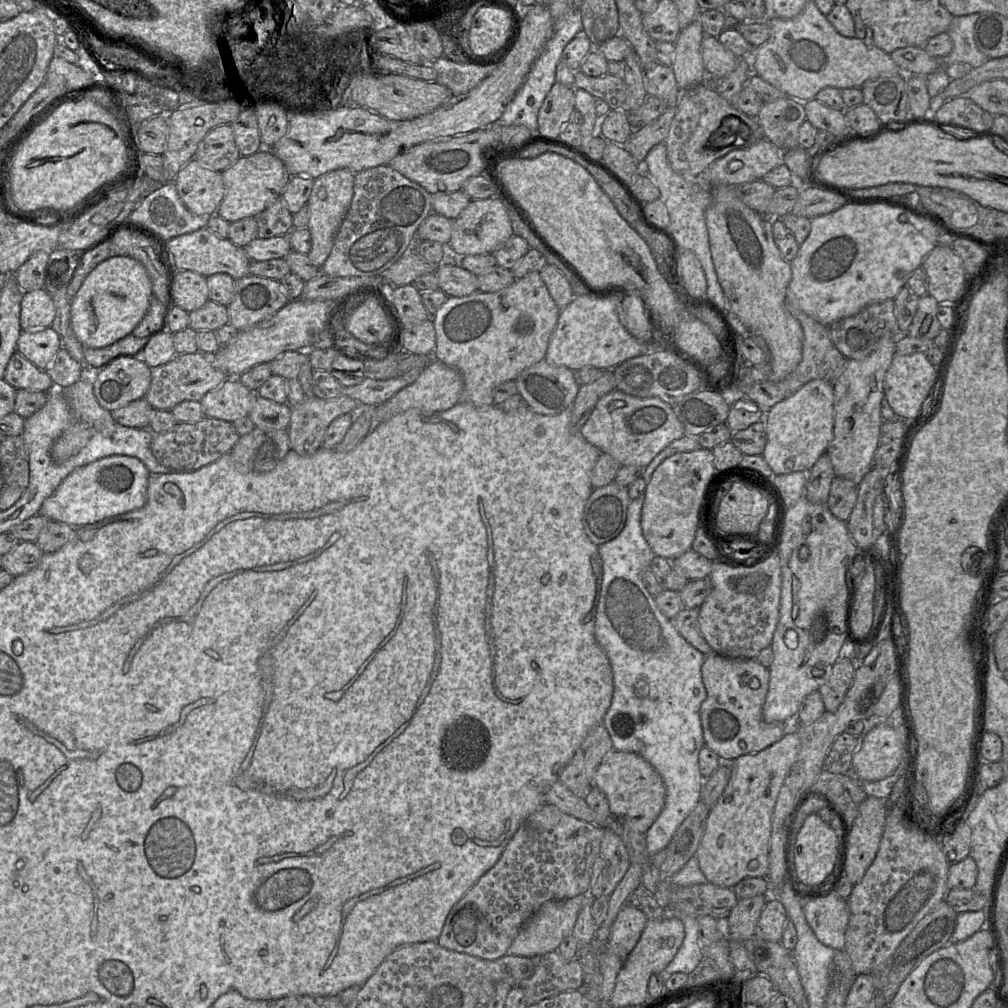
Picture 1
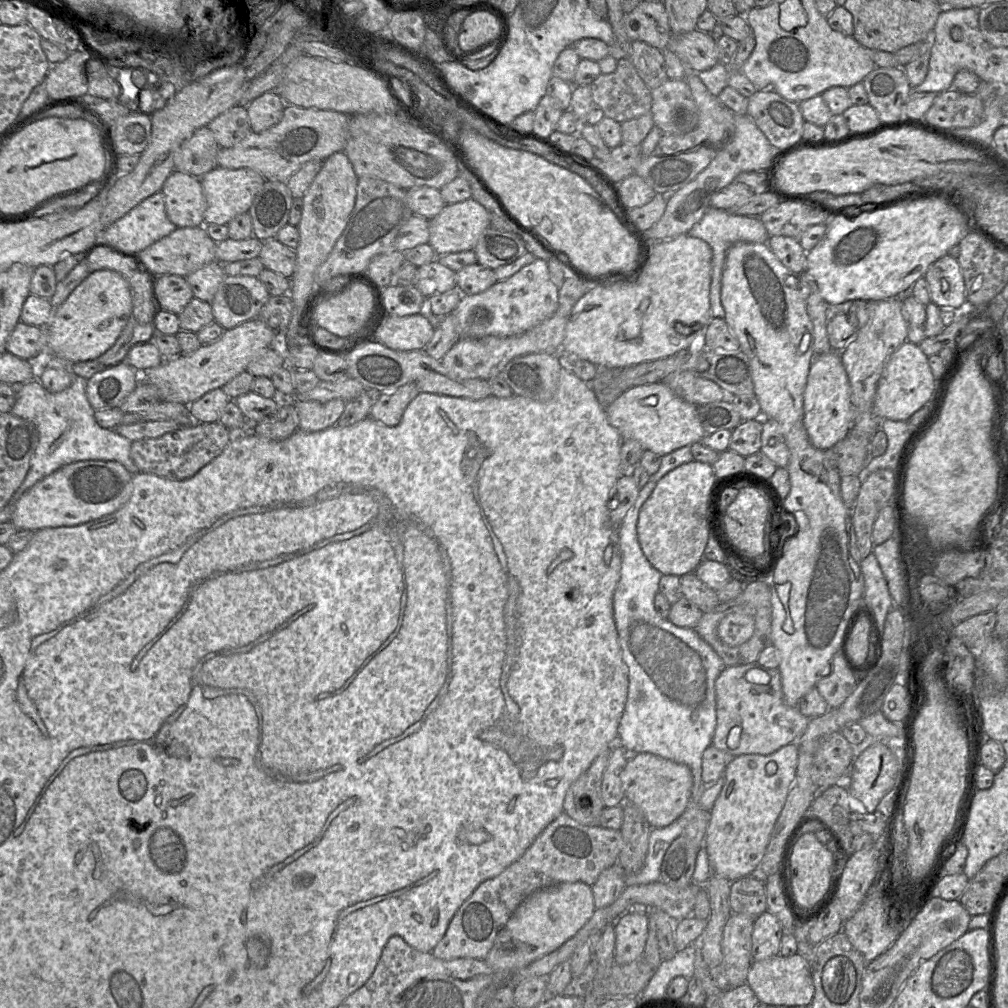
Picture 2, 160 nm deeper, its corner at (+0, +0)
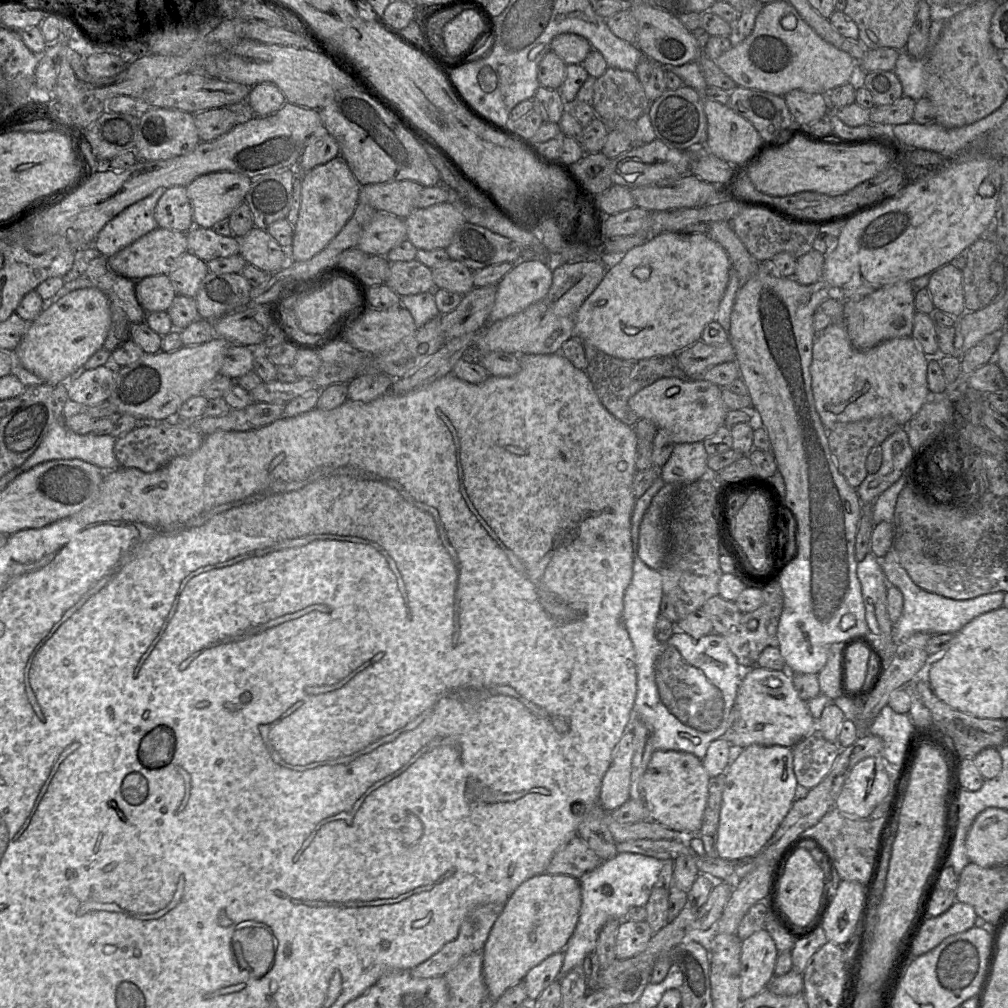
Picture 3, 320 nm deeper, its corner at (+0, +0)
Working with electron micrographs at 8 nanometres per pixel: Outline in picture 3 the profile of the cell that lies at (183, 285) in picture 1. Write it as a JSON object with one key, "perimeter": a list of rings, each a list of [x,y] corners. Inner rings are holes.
{"perimeter":[[[168,275],[149,276],[135,282],[136,298],[146,313],[167,312],[177,296]]]}

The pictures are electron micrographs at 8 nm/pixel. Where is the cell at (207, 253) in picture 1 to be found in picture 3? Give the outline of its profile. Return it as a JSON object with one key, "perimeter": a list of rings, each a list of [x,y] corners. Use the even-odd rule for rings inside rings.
{"perimeter":[[[158,227],[131,245],[121,249],[107,260],[110,270],[114,273],[133,281],[139,281],[149,276],[168,275],[174,268],[175,262],[185,252],[187,252],[186,232],[172,231]]]}

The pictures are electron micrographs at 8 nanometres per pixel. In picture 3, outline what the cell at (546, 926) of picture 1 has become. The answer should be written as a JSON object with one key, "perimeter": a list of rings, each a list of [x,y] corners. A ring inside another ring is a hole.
{"perimeter":[[[544,872],[522,882],[494,923],[483,952],[484,982],[492,1002],[549,956],[567,946],[580,915],[580,880],[571,875]]]}

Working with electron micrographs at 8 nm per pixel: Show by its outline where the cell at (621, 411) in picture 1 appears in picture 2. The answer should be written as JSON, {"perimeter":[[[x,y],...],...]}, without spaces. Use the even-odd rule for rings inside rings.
{"perimeter":[[[662,382],[629,388],[612,402],[605,412],[610,424],[618,430],[623,439],[637,440],[645,450],[660,456],[701,442],[706,436],[697,406],[678,397]]]}

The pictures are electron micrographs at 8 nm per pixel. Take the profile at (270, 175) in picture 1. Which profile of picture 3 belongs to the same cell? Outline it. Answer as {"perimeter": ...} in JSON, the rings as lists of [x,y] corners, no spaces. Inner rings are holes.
{"perimeter":[[[212,172],[194,179],[186,186],[194,227],[212,228],[219,221],[228,219],[234,209],[244,202],[250,185],[250,178],[234,172]]]}

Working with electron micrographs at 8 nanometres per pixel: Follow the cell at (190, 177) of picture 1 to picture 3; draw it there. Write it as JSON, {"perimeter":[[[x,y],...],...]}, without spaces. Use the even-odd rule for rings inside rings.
{"perimeter":[[[186,187],[166,188],[157,202],[154,217],[160,228],[179,232],[191,230],[194,222]]]}

